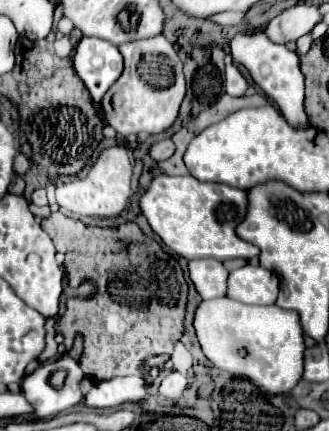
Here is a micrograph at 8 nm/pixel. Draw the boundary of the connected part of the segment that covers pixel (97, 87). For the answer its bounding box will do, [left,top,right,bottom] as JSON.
[73,37,123,103]

